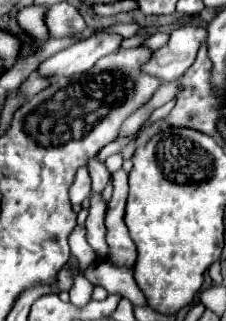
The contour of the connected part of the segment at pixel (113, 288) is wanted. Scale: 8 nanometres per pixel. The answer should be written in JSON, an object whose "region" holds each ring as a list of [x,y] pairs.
{"region":[[[112,261],[94,263],[86,269],[86,277],[92,285],[102,285],[108,293],[120,293],[122,297],[130,299],[134,305],[146,305],[146,297],[136,285],[134,267],[120,267]]]}

